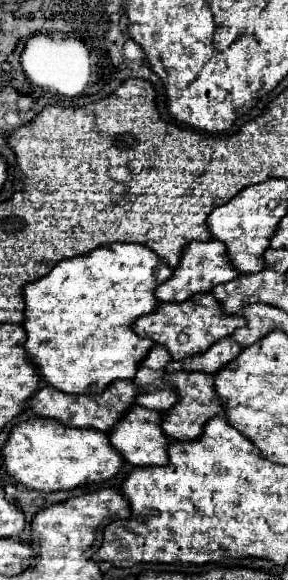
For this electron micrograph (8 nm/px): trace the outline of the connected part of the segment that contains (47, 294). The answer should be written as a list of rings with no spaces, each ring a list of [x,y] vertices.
[[[108,245],[98,247],[86,255],[60,261],[46,277],[28,283],[24,287],[26,301],[26,321],[24,329],[28,333],[26,351],[32,363],[38,367],[42,379],[64,391],[64,393],[100,393],[104,387],[118,379],[132,381],[136,377],[138,365],[144,361],[148,351],[154,347],[152,339],[144,339],[132,331],[132,323],[152,313],[160,303],[154,295],[162,281],[168,281],[172,269],[148,247],[144,245]]]

